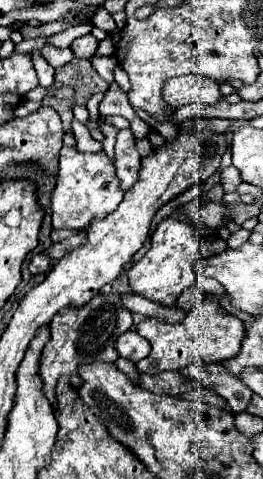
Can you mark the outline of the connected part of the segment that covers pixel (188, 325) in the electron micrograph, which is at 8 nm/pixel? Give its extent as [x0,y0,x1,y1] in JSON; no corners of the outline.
[136,295,246,375]

